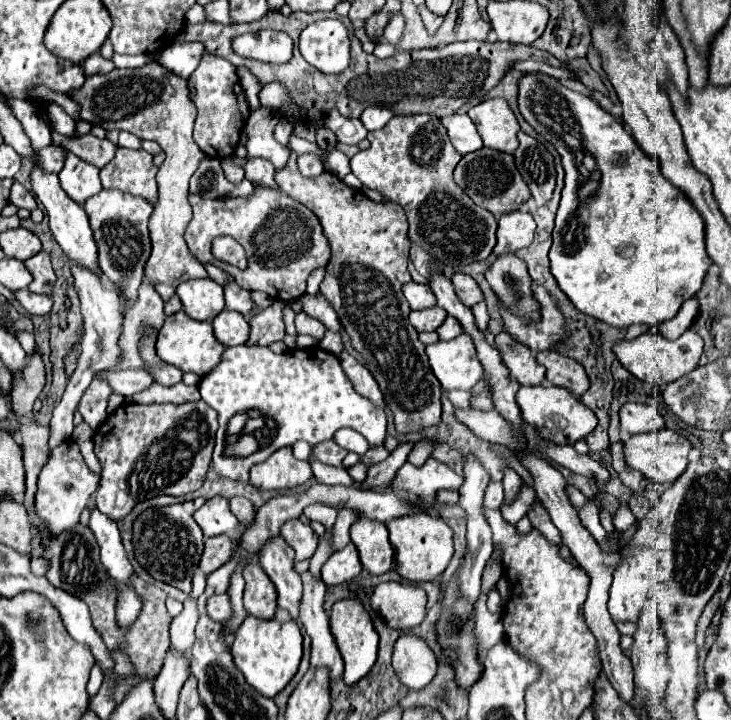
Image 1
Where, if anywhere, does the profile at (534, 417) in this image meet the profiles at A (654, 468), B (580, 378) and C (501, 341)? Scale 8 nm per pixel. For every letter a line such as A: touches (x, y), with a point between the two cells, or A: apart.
A: apart
B: touches (565, 389)
C: touches (532, 385)

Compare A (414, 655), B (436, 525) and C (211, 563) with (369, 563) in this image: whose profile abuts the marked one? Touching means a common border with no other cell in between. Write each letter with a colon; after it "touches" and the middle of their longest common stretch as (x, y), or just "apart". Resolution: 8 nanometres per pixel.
A: apart
B: touches (391, 545)
C: apart

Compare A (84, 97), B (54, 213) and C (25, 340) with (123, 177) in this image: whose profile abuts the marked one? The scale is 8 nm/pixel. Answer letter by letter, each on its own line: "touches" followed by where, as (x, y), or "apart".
A: touches (156, 186)
B: apart
C: apart

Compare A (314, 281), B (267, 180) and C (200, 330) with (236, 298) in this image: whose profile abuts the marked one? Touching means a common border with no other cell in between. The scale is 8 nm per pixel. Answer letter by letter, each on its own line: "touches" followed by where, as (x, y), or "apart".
A: apart
B: apart
C: apart

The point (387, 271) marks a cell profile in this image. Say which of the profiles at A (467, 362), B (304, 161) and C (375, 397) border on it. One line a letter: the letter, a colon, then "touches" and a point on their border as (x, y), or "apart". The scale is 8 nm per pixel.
A: touches (432, 369)
B: touches (303, 174)
C: touches (377, 384)

